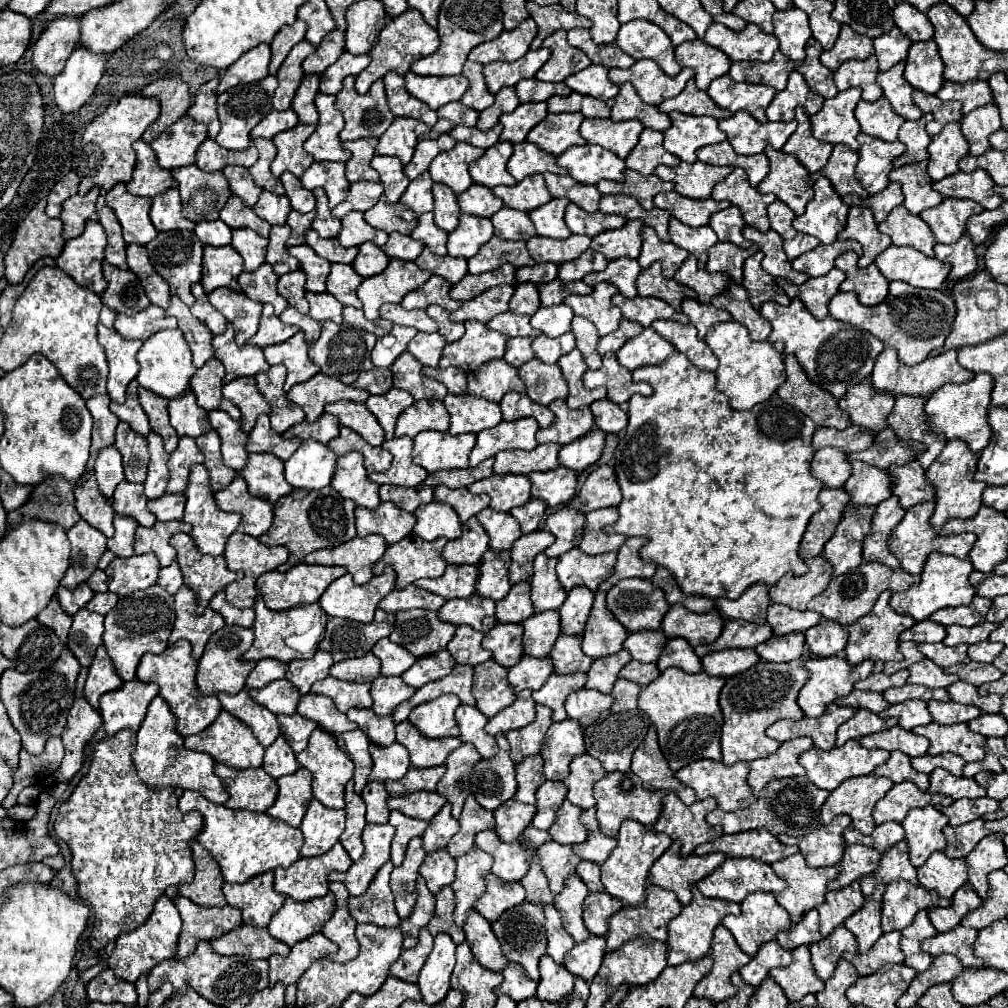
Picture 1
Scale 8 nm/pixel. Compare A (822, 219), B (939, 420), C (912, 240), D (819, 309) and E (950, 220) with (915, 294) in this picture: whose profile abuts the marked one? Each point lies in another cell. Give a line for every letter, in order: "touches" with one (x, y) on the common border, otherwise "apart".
A: apart
B: apart
C: apart
D: touches (829, 302)
E: apart

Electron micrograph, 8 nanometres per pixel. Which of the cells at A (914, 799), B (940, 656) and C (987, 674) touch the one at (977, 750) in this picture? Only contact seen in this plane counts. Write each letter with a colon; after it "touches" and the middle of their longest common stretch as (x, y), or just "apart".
A: apart
B: apart
C: apart

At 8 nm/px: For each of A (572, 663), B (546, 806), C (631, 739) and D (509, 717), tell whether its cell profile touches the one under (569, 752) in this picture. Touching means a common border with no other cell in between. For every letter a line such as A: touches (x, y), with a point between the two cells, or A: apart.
A: apart
B: touches (554, 779)
C: touches (584, 740)
D: apart

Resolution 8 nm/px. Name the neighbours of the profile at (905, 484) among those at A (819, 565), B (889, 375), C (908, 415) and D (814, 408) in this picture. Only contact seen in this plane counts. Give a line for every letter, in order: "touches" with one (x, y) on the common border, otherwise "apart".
A: apart
B: apart
C: touches (921, 464)
D: apart

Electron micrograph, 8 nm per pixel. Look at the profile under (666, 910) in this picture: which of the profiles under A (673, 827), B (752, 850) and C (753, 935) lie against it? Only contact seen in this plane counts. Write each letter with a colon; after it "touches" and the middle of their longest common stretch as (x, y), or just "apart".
A: apart
B: apart
C: apart

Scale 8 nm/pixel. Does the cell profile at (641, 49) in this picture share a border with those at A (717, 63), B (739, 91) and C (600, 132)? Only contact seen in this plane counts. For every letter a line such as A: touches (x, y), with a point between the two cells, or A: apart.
A: touches (676, 59)
B: apart
C: apart

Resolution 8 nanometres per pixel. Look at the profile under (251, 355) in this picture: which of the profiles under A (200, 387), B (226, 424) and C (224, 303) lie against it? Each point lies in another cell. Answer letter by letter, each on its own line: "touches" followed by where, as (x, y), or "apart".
A: touches (223, 367)
B: apart
C: touches (234, 335)

